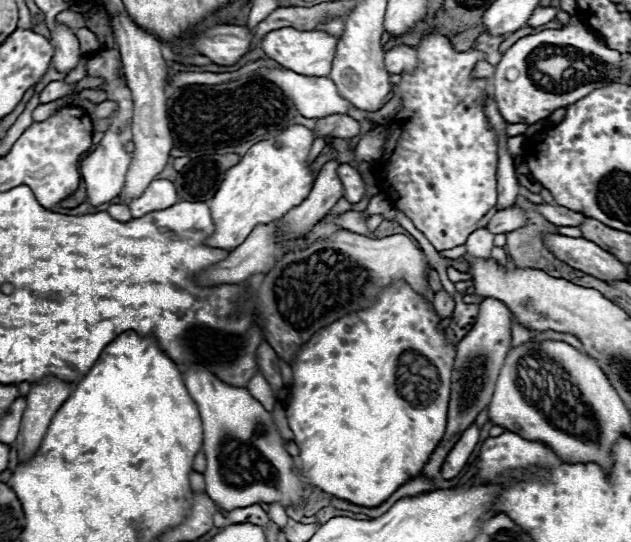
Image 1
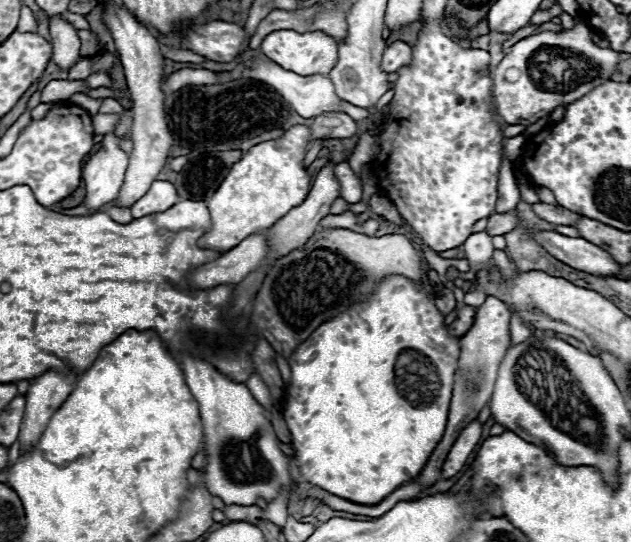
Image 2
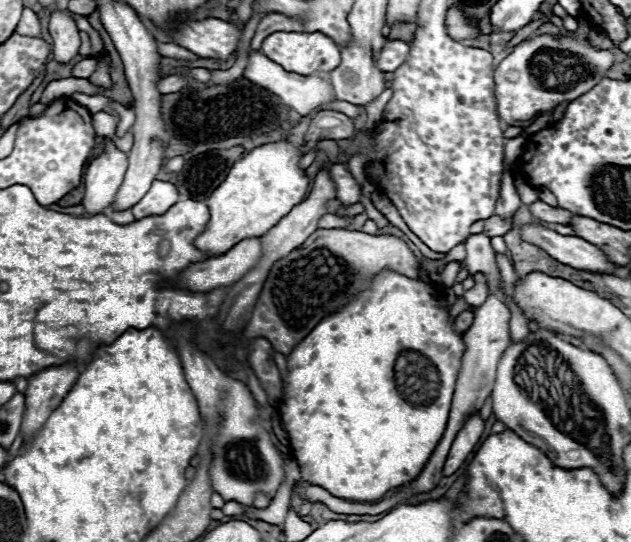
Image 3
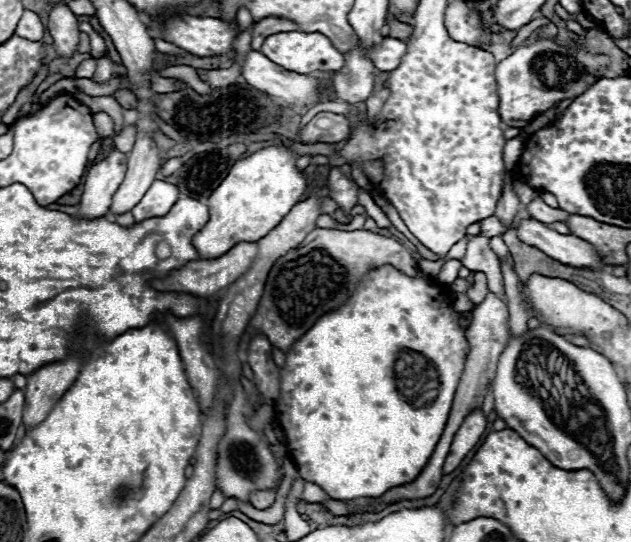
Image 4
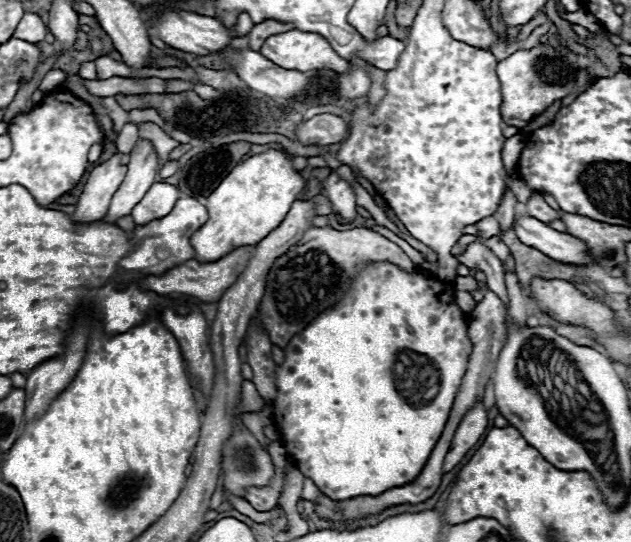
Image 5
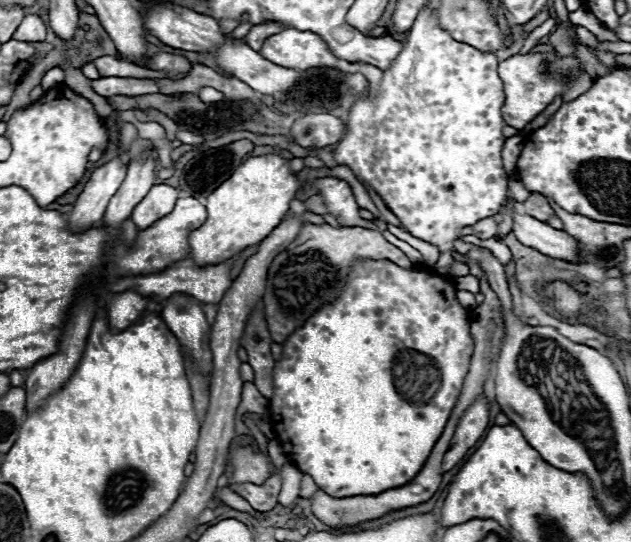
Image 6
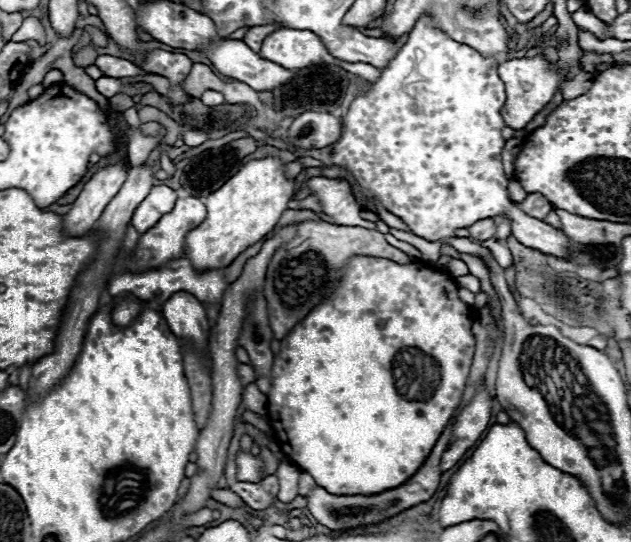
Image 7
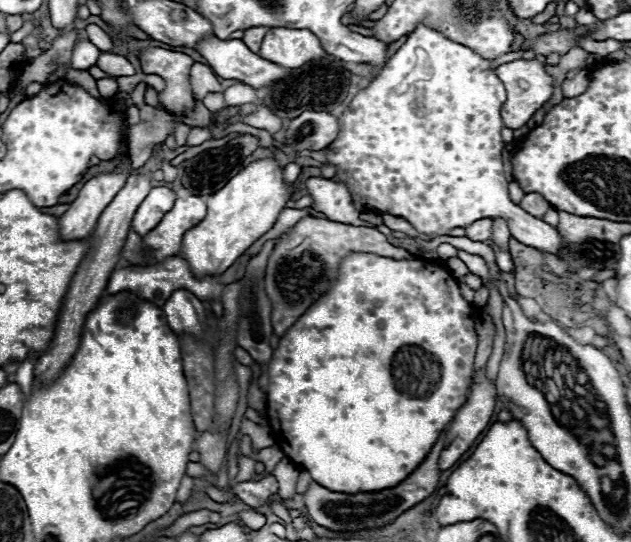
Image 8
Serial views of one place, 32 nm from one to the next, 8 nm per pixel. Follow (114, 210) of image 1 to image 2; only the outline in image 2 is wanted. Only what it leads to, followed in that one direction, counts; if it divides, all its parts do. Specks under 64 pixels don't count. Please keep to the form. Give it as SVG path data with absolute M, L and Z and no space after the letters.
M116 206L108 208L108 216L110 216L112 220L118 220L120 224L128 224L130 220L134 220L128 208L116 208Z

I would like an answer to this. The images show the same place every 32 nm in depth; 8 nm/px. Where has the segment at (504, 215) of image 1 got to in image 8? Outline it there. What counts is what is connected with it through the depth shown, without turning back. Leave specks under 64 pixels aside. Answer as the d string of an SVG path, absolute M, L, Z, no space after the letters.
M490 218L476 220L474 224L468 224L464 230L470 240L488 240L490 232L492 232L492 220Z

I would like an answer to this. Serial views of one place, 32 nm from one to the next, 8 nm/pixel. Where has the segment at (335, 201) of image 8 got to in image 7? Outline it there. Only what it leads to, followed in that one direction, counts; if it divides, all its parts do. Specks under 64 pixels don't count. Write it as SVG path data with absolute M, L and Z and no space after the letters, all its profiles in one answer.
M310 178L308 182L310 192L318 198L322 204L322 212L328 214L336 224L346 226L364 226L364 228L376 228L374 222L366 222L360 218L360 206L356 204L348 182L336 180L336 178Z

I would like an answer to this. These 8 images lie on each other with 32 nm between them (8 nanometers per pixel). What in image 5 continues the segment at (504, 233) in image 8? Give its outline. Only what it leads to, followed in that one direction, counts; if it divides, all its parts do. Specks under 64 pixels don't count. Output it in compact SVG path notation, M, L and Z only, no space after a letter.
M506 190L502 204L500 204L500 208L496 210L496 214L494 214L494 218L498 220L498 224L500 224L500 228L502 228L500 234L504 234L504 232L508 232L508 230L512 228L514 216L516 216L516 204L518 204L518 200L514 198L514 194L512 194L510 190Z

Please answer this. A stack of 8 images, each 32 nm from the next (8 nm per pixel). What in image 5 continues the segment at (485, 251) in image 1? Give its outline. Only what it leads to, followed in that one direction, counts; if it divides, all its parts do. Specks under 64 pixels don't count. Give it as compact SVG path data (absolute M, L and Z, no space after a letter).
M478 238L478 242L468 244L468 250L456 258L460 260L462 264L466 264L468 268L478 268L478 270L482 270L482 272L486 274L488 288L490 288L492 292L496 292L498 298L508 306L510 298L508 298L506 284L504 284L504 266L502 266L502 262L492 254L492 250L484 246L484 240L482 240L482 238Z

